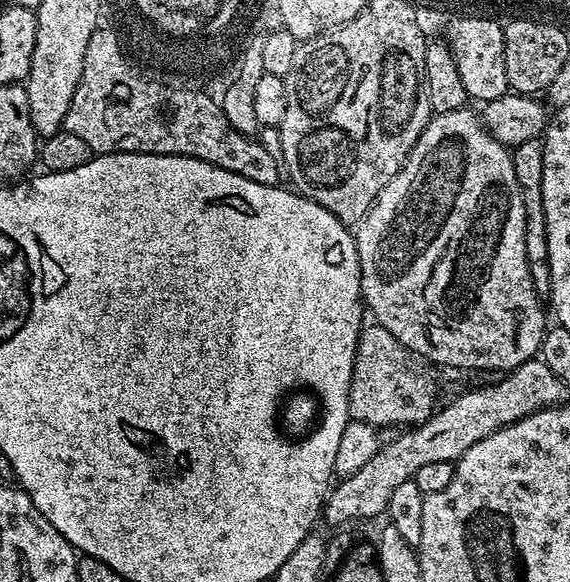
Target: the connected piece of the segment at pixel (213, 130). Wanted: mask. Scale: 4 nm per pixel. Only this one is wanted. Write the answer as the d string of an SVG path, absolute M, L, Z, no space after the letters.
M98 28L93 35L95 42L87 44L83 76L71 98L71 108L67 108L63 128L80 136L94 155L182 154L255 180L255 184L278 185L282 167L260 140L237 132L227 116L213 110L201 94L185 94L185 90L145 82L141 74L133 74L129 70L133 62L121 51L115 31Z

